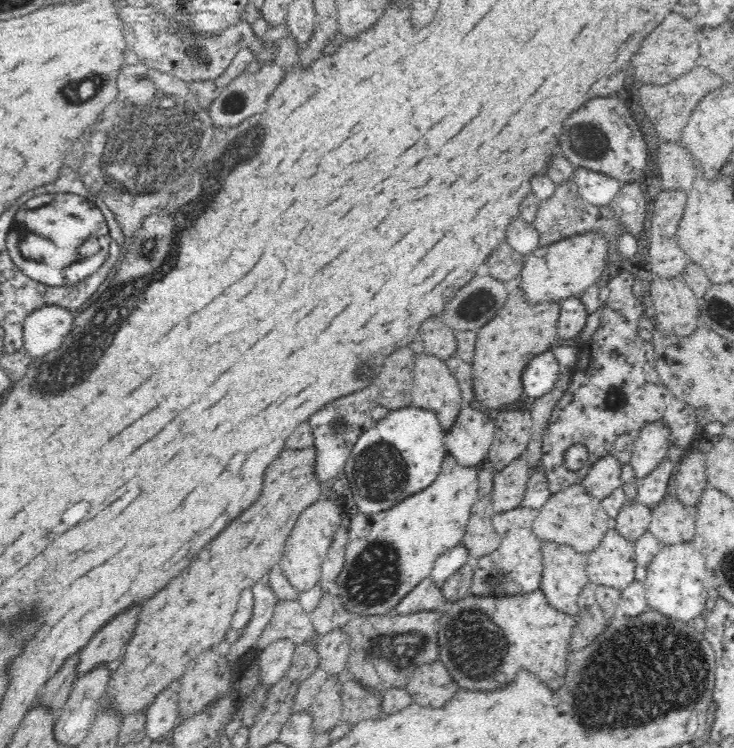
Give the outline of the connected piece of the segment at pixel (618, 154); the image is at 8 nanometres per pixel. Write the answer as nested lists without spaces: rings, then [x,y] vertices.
[[[594,98],[564,122],[560,146],[566,158],[582,168],[606,173],[623,183],[638,180],[648,168],[648,148],[630,108],[618,98]]]

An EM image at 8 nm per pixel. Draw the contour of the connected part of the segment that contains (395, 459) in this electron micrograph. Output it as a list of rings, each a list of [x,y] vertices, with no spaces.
[[[408,406],[390,411],[353,446],[342,471],[350,482],[359,512],[373,515],[402,503],[432,484],[444,463],[444,432],[436,413]]]

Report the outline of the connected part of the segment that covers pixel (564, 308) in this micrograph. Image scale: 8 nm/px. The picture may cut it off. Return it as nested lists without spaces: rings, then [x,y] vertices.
[[[579,297],[559,300],[560,314],[558,316],[558,338],[576,338],[586,326],[586,307]]]

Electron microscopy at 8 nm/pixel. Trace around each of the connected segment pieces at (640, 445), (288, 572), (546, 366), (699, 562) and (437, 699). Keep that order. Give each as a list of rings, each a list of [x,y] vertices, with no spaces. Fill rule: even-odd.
[[[648,422],[638,431],[630,464],[635,479],[644,479],[663,462],[671,445],[669,430],[663,422]]]
[[[318,500],[312,506],[308,506],[308,510],[304,510],[304,514],[300,514],[292,534],[288,536],[288,542],[284,548],[284,558],[280,562],[280,566],[284,570],[282,574],[294,585],[297,592],[310,590],[322,579],[323,559],[328,554],[336,532],[346,523],[347,520],[339,503],[335,504],[332,500]]]
[[[552,350],[538,354],[528,362],[522,373],[523,392],[534,400],[544,396],[552,390],[560,372],[558,360]]]
[[[684,542],[663,546],[647,566],[644,585],[649,607],[666,618],[688,622],[706,613],[708,594],[704,590],[704,578],[708,578],[705,556],[694,544]]]
[[[440,660],[421,664],[414,670],[407,689],[415,704],[440,708],[452,698],[456,683],[446,670]]]

